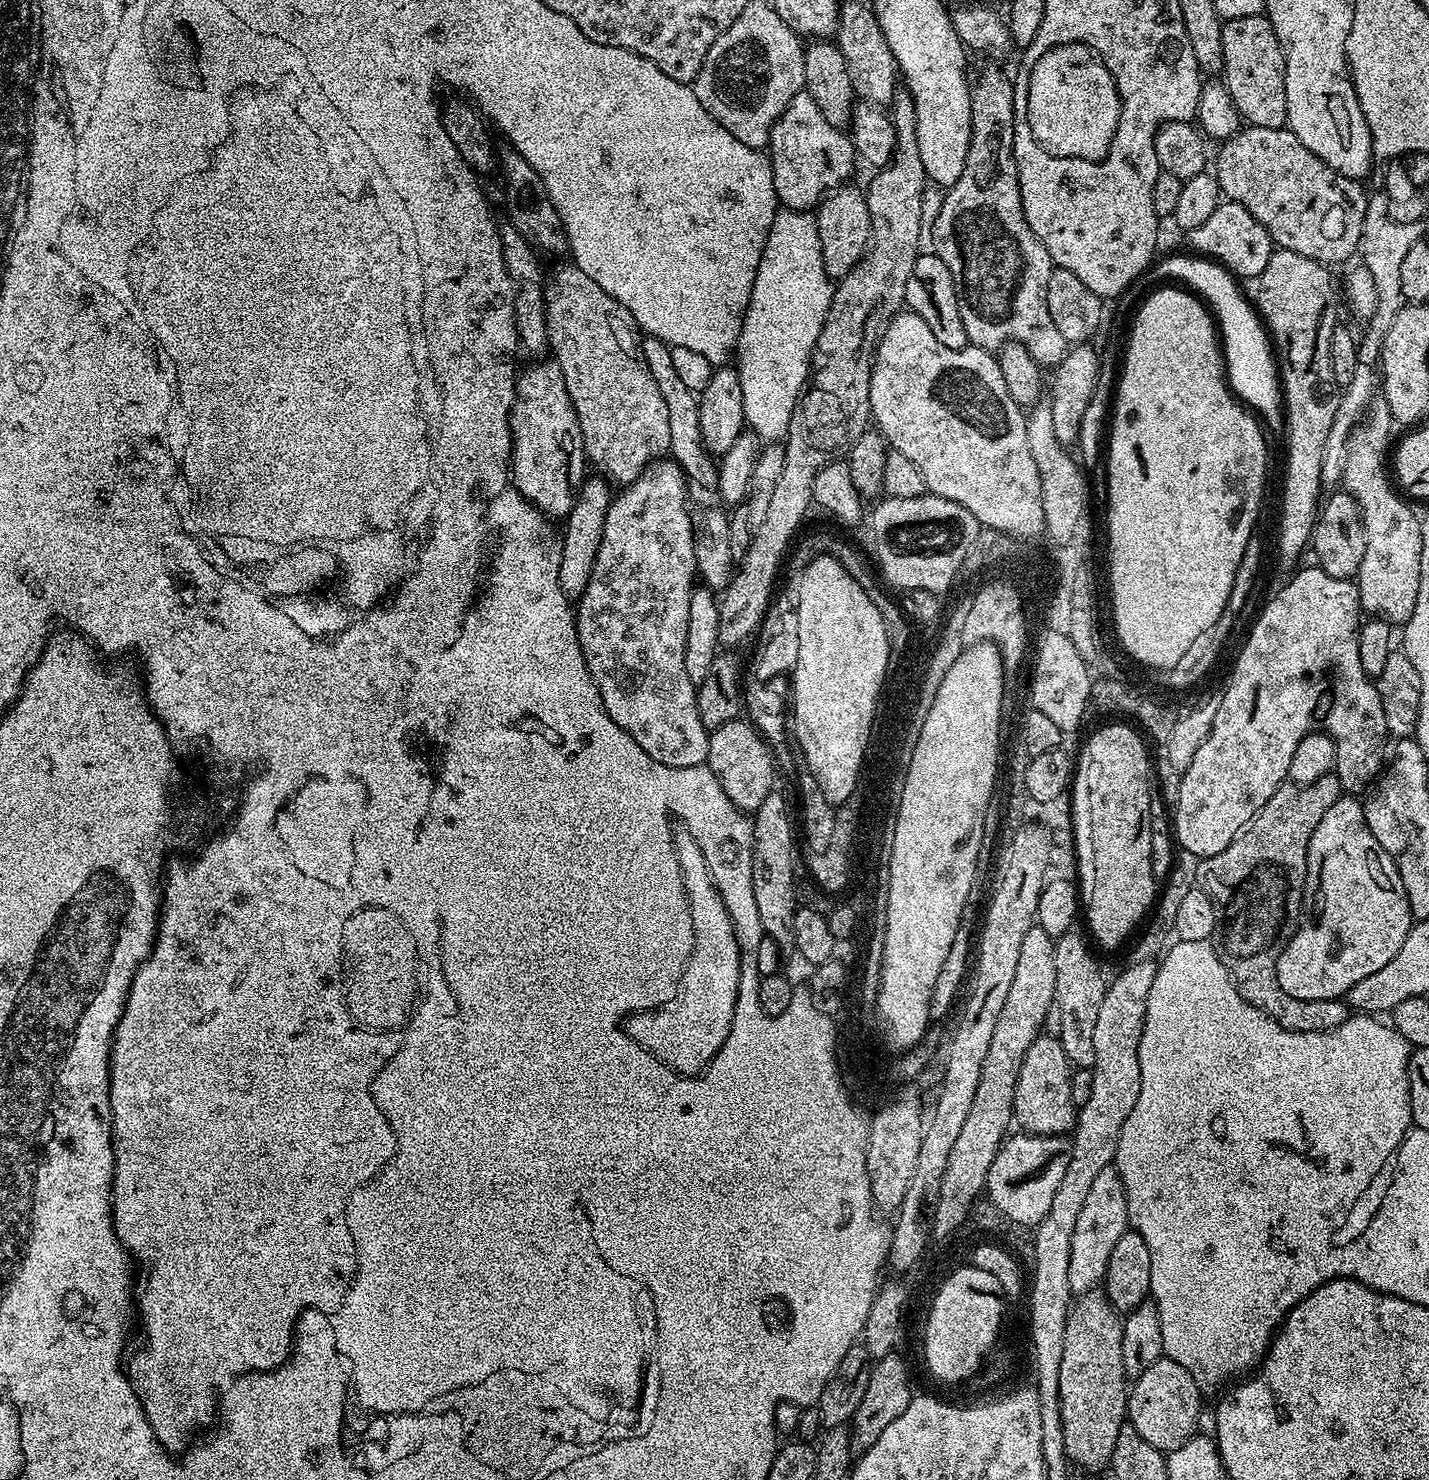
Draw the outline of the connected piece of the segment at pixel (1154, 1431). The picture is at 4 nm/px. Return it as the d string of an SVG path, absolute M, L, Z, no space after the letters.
M1167 1358L1158 1359L1154 1366L1150 1366L1141 1376L1131 1381L1127 1423L1132 1424L1134 1430L1138 1430L1138 1434L1142 1434L1142 1438L1146 1438L1146 1442L1150 1442L1150 1446L1154 1446L1160 1452L1167 1454L1178 1450L1178 1446L1186 1446L1188 1439L1197 1435L1199 1428L1196 1427L1200 1424L1200 1392L1201 1385L1196 1383L1196 1379L1185 1368L1178 1366L1178 1362Z

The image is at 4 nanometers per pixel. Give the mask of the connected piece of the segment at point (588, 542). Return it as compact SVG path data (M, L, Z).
M592 474L580 485L576 493L576 501L570 514L563 521L564 536L560 540L560 561L558 562L558 582L569 601L579 601L586 590L586 582L590 582L590 574L594 570L594 558L598 558L598 546L602 546L602 534L606 526L608 506L612 503L613 493L608 493L609 481L599 474Z

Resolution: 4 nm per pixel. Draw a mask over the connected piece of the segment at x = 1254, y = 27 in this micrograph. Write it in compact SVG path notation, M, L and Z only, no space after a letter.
M1267 15L1223 21L1222 54L1222 83L1230 94L1241 121L1253 128L1285 127L1288 122L1286 62L1278 34L1274 34L1274 26Z

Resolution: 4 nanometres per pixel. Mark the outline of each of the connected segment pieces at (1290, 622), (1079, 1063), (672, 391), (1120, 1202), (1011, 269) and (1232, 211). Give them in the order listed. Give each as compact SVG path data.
M1319 566L1311 567L1301 567L1299 571L1292 574L1297 574L1297 576L1290 577L1277 590L1276 597L1261 610L1260 617L1253 622L1252 629L1248 632L1248 641L1241 646L1240 653L1236 656L1236 665L1233 666L1232 673L1228 676L1228 685L1225 686L1224 693L1219 693L1220 705L1218 706L1218 714L1214 714L1214 726L1210 730L1206 742L1202 742L1202 746L1198 746L1198 754L1194 754L1190 766L1183 769L1182 775L1179 777L1181 780L1180 789L1176 792L1176 812L1174 808L1174 840L1181 849L1189 851L1199 858L1222 854L1222 850L1226 850L1226 846L1230 846L1230 842L1234 842L1236 835L1258 815L1262 806L1266 806L1266 802L1270 802L1270 798L1280 789L1281 784L1288 780L1290 758L1294 758L1294 750L1298 750L1298 742L1302 742L1302 738L1306 738L1306 734L1313 731L1315 724L1312 723L1316 720L1316 708L1320 712L1328 712L1332 708L1333 714L1340 716L1338 775L1345 793L1360 794L1360 791L1363 793L1365 790L1371 789L1385 767L1386 753L1390 748L1386 713L1382 710L1382 698L1376 688L1376 680L1368 676L1366 670L1362 670L1362 657L1358 654L1358 634L1362 623L1360 592L1352 580L1330 578L1330 574L1326 574Z
M1077 934L1061 936L1054 950L1054 974L1056 975L1056 998L1062 1032L1059 1038L1062 1050L1066 1050L1068 1063L1076 1068L1091 1068L1094 1062L1094 1025L1098 1019L1098 1006L1106 987L1106 979L1100 973L1100 964L1088 949L1089 941Z
M644 336L644 357L650 374L654 374L654 382L658 382L658 391L666 402L666 411L670 414L670 446L668 452L671 459L676 461L679 468L684 469L684 475L689 481L701 480L710 486L717 483L717 465L713 457L702 442L702 430L698 426L698 403L697 393L686 390L686 385L678 379L674 366L670 366L670 354L672 349L653 336Z
M1109 1166L1094 1178L1082 1214L1078 1214L1078 1226L1074 1226L1074 1238L1070 1240L1070 1286L1073 1293L1093 1291L1103 1281L1110 1254L1118 1238L1129 1231L1126 1190L1115 1167Z
M984 68L980 72L980 77L975 77L974 83L971 85L970 91L970 150L966 154L966 166L962 166L962 174L958 178L958 182L954 182L947 191L944 192L944 201L942 202L942 210L938 210L938 218L934 218L934 230L932 231L932 247L934 255L942 258L942 262L946 262L950 274L954 274L954 286L958 294L958 310L962 314L962 326L966 326L966 334L968 335L969 345L977 348L986 348L989 350L999 350L1003 344L1007 344L1009 340L1018 342L1022 346L1026 346L1026 350L1030 352L1032 357L1042 366L1056 366L1063 359L1065 353L1068 352L1070 345L1067 340L1062 338L1062 334L1058 334L1058 326L1054 326L1054 322L1050 318L1050 310L1046 302L1046 286L1050 282L1050 274L1053 270L1052 259L1046 250L1046 246L1042 246L1042 242L1038 238L1038 234L1034 234L1034 230L1030 230L1030 222L1026 222L1026 214L1022 210L1022 194L1020 193L1020 183L1018 182L1018 166L1014 158L1014 90L1016 85L1013 77L1008 76L1000 68Z
M1221 202L1218 210L1214 210L1214 214L1210 214L1202 226L1194 226L1194 230L1186 233L1186 239L1192 247L1189 249L1195 255L1208 257L1209 260L1224 265L1236 278L1254 278L1262 274L1274 251L1272 236L1266 226L1262 226L1262 222L1258 222L1258 218L1254 218L1246 206L1231 202Z

